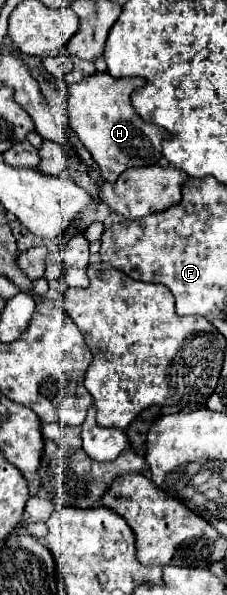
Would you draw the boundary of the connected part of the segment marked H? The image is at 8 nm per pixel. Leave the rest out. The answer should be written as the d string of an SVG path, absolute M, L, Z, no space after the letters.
M108 71L86 75L76 83L68 83L68 103L70 103L70 127L82 145L90 151L100 167L104 181L114 183L120 173L130 167L158 165L162 159L162 139L168 135L156 127L148 125L138 117L130 105L130 93L144 83L140 77L110 77Z

